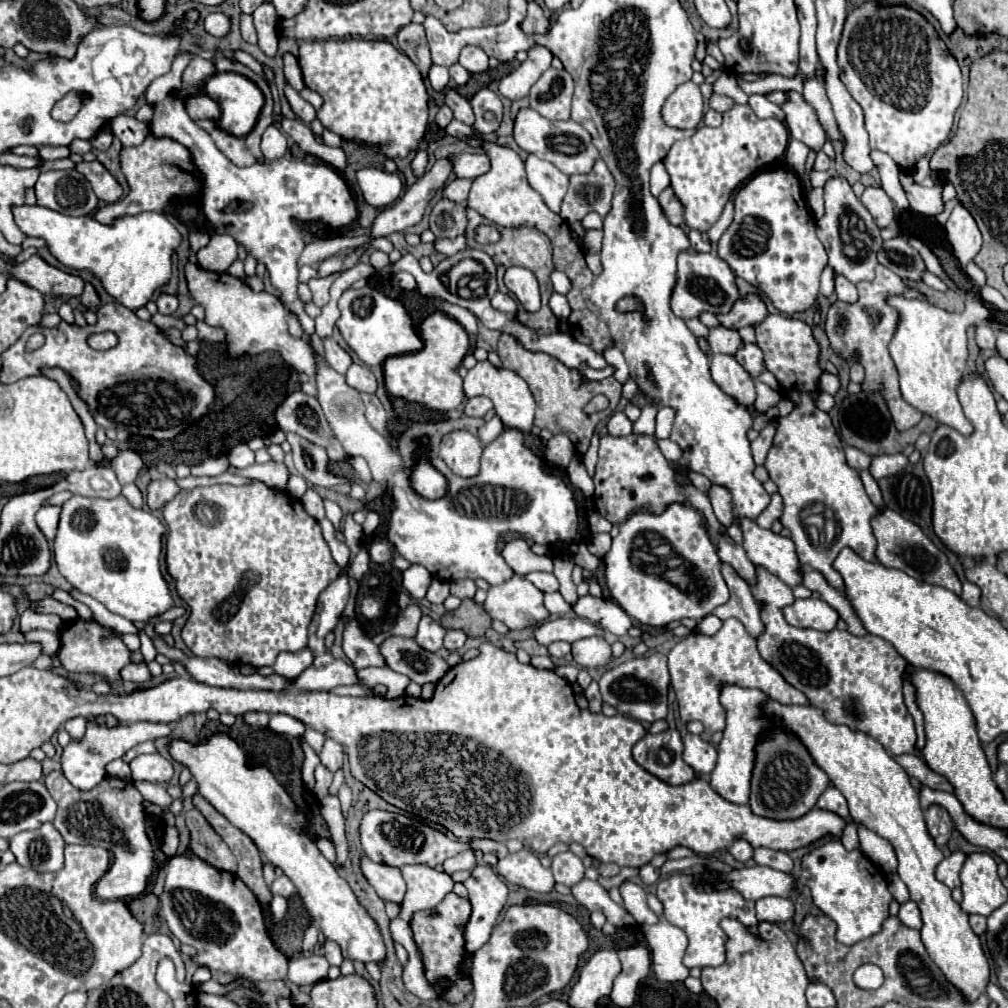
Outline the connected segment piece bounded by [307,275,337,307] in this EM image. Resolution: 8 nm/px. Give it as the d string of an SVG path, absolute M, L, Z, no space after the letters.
M337 275L313 277L313 279L307 283L309 289L311 289L311 293L313 293L313 303L315 303L317 307L327 305L327 301L329 301L329 287L331 287L331 283L335 281L335 277L337 277Z

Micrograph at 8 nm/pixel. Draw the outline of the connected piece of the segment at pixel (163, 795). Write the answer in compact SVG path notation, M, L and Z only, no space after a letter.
M133 781L133 785L135 785L135 789L137 789L147 801L151 801L151 803L155 803L155 805L159 805L159 807L165 807L165 809L167 809L167 805L173 801L173 799L169 797L169 793L165 791L165 787L157 785L157 783Z

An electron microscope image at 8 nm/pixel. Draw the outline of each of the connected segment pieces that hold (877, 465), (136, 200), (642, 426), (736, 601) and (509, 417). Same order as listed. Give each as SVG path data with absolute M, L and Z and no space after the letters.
M895 453L895 455L879 455L873 459L869 471L873 475L873 479L883 479L887 475L895 475L897 471L901 471L905 465L907 465L907 457L901 455L901 453Z
M149 135L137 147L123 147L121 167L131 187L131 193L117 203L99 207L95 211L95 219L99 219L99 223L113 223L115 219L119 219L119 215L139 215L143 211L163 211L165 205L173 197L189 197L201 191L201 177L195 165L191 163L189 151L173 139L155 139Z
M657 405L643 407L641 417L633 423L633 433L635 435L651 435L651 437L655 437L655 415L657 415Z
M723 563L723 579L731 591L731 599L717 607L713 613L719 617L719 619L729 619L729 617L735 617L743 623L743 627L747 629L749 635L757 637L761 635L763 631L763 623L761 623L761 617L759 617L759 605L757 601L753 599L751 595L751 589L747 585L745 579L741 579L729 565Z
M487 359L479 361L473 369L469 369L469 373L465 377L463 391L465 391L467 397L477 397L477 395L489 397L505 427L513 427L513 429L519 429L519 431L529 431L533 427L535 401L533 401L533 395L531 395L527 383L523 379L519 379L519 375L515 375L515 371L507 371L505 367L497 369Z

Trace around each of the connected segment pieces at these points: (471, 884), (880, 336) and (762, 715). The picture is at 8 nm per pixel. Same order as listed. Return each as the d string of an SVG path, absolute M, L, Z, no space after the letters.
M477 865L471 871L471 877L465 881L465 887L469 891L469 901L473 907L473 913L465 927L465 949L469 951L469 957L463 963L463 971L469 973L471 957L483 943L487 943L509 891L505 881L489 865Z
M877 265L875 269L875 279L873 281L861 281L857 283L857 291L859 291L859 301L857 303L843 303L843 301L835 301L827 313L827 321L825 321L825 333L829 337L831 349L845 359L847 363L861 363L865 369L865 381L863 381L863 391L871 393L871 391L879 391L891 411L893 423L899 431L911 429L915 427L923 413L917 411L915 407L907 405L901 397L899 391L899 381L897 381L897 369L893 365L893 359L889 355L889 343L895 335L895 327L899 323L899 313L887 303L887 299L891 295L903 295L907 299L923 299L929 301L927 295L923 295L919 289L909 287L903 279L899 279L899 275L895 275L893 271L889 271L883 265Z
M723 685L719 701L727 713L727 725L717 747L719 759L711 771L711 787L723 799L747 805L749 781L755 767L755 747L765 739L765 733L775 729L795 735L813 761L829 775L831 783L845 795L853 821L875 831L895 847L899 859L897 873L921 911L921 939L929 957L943 971L947 981L963 995L963 999L967 999L967 1003L985 993L989 983L989 961L983 953L981 941L969 927L967 913L957 901L953 901L951 889L935 879L935 867L943 859L943 853L927 833L917 789L911 787L903 767L883 751L883 745L861 731L849 729L847 725L829 723L823 711L813 705L781 705L759 689Z

